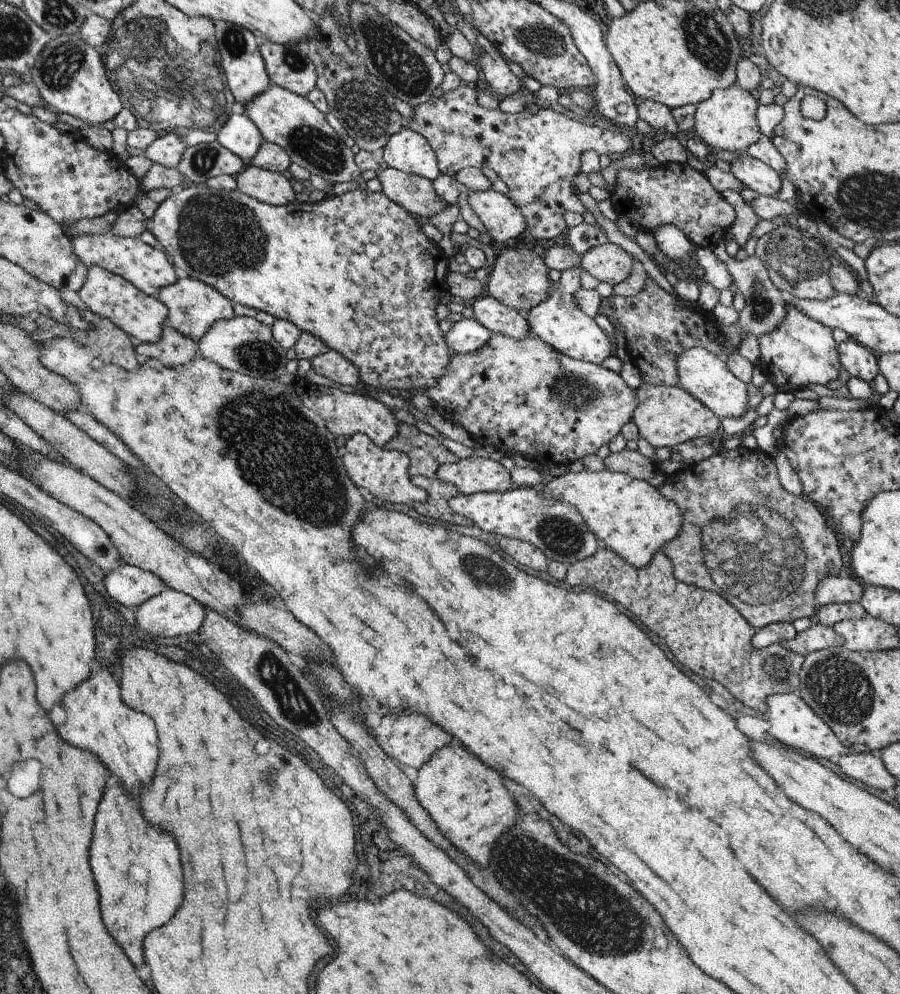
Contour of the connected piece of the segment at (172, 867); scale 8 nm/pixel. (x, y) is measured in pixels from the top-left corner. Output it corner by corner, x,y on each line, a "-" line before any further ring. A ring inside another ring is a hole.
120,784
106,788
98,806
94,828
94,878
100,890
100,910
104,924
110,926
110,934
114,934
114,938
126,946
126,954
134,958
134,966
140,966
144,962
142,940
150,930
166,924
182,902
182,866
174,838
146,822
138,802

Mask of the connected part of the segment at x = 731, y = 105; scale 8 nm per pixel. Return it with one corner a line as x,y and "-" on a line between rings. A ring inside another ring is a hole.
737,83
725,89
716,89
710,98
697,104
694,130
706,145
717,151
730,150
744,154
762,135
757,121
759,105
759,101
752,93

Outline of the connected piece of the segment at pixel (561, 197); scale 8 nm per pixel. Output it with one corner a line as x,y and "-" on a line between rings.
461,83
456,89
447,91
440,96
430,97
430,100
416,105
413,114
403,121
403,125
422,134
430,143
437,156
440,172
453,176
466,167
492,168
508,187
508,198
521,210
525,218
523,237
532,236
536,240
546,240
549,243
561,241
568,231
564,221
565,212
586,214
587,209
582,205
579,194
573,185
573,178
581,170
581,156
584,151
596,151
601,154
622,154
632,148
632,139
622,131
601,128
596,124
585,124
576,121
566,114
555,112
548,104
541,104
537,114
524,110
511,114
500,109
489,110
480,106
477,100
479,92
474,85

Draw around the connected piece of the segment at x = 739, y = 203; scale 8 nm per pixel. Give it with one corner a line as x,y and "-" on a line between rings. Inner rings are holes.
725,191
724,193
721,193
721,195
731,205
733,205
736,213
733,226
730,226
728,231
732,233
733,240
744,247
749,240
749,233
754,230
754,226
756,226
760,218
754,212
754,209
746,204
740,193
734,191

